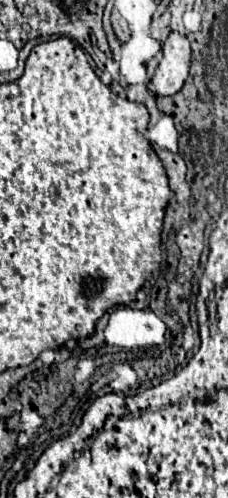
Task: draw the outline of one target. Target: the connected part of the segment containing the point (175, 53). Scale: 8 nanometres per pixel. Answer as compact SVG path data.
M171 32L163 44L163 58L151 78L151 86L159 96L177 94L189 74L191 46L187 36L179 32Z

